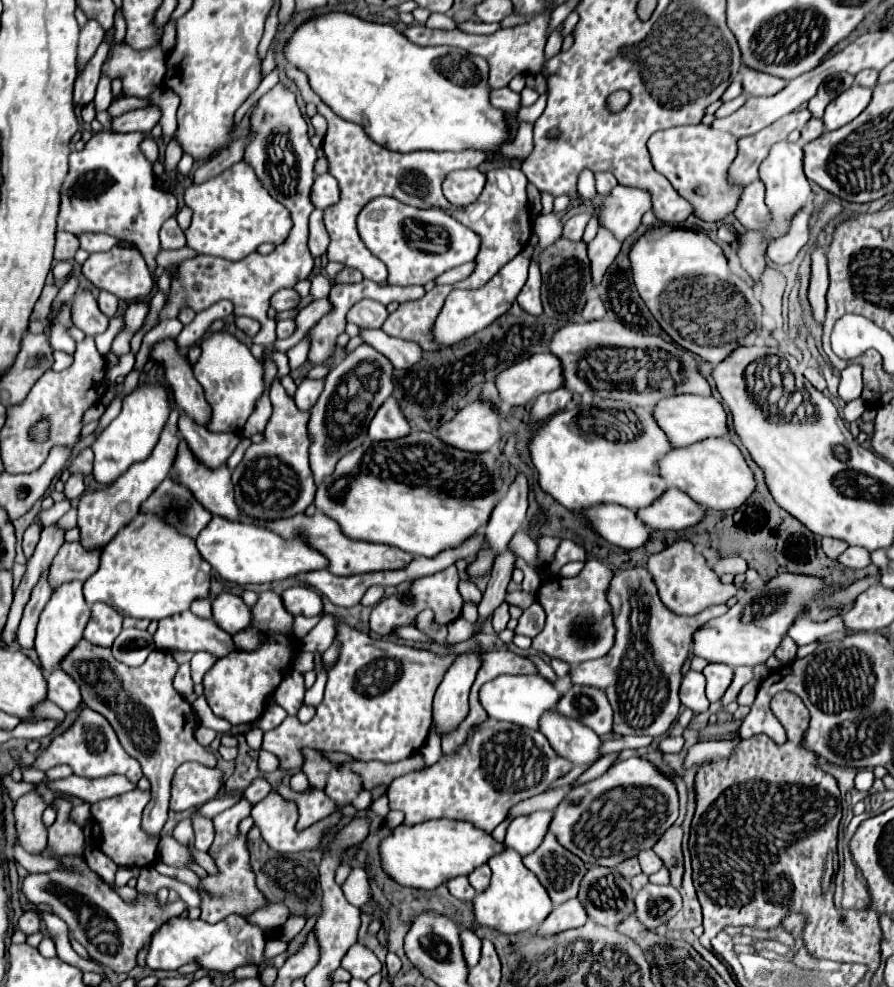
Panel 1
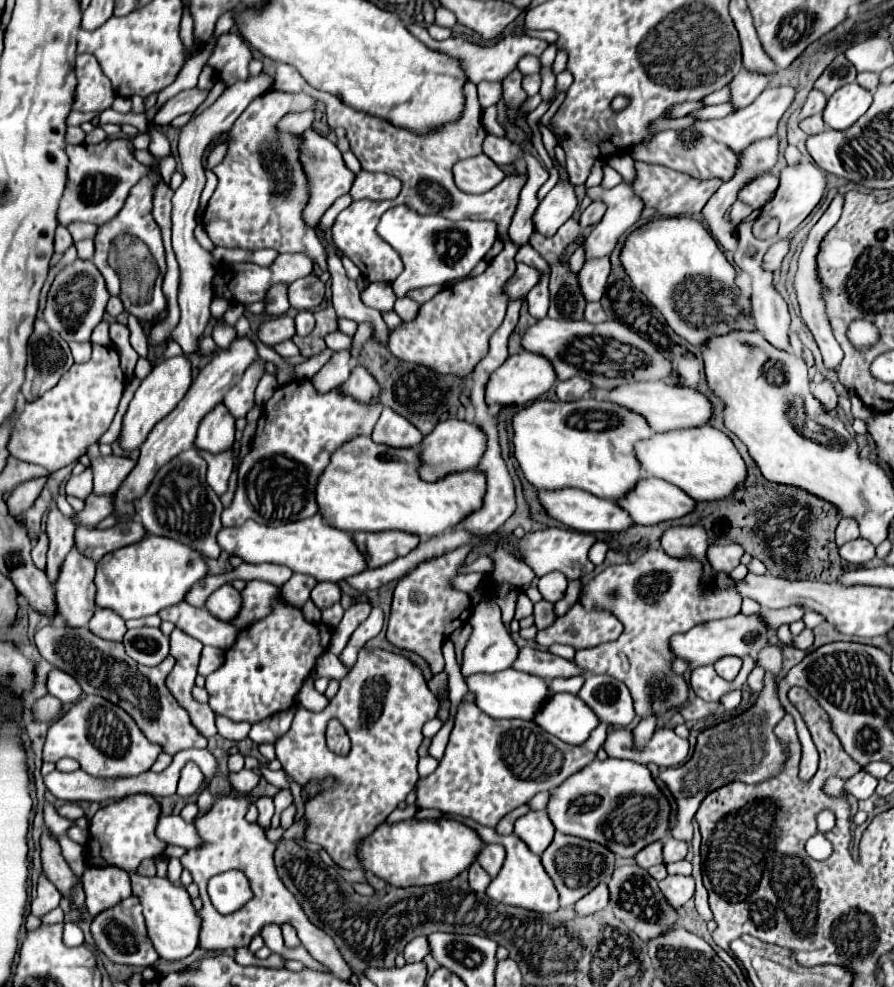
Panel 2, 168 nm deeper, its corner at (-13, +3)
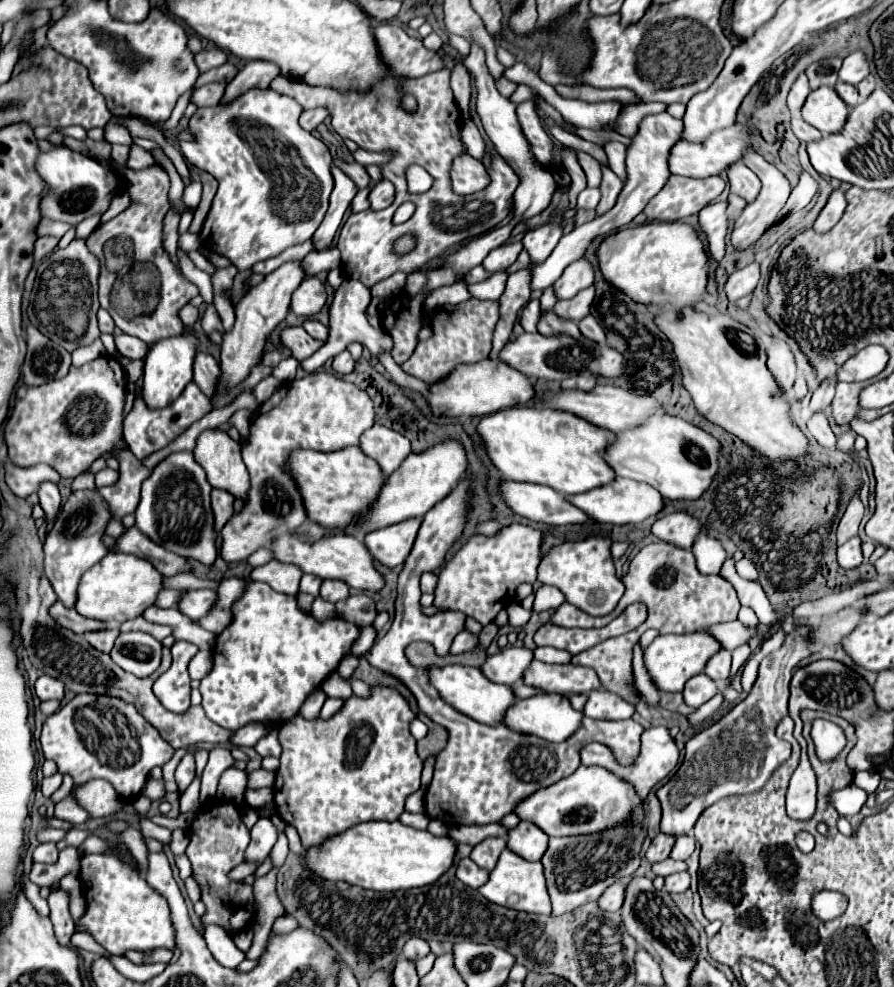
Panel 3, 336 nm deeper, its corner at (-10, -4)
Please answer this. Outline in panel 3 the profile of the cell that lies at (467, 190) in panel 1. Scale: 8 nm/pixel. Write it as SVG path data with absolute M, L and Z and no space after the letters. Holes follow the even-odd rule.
M458 155L454 159L450 179L452 179L452 189L458 195L470 195L482 191L490 181L486 167L470 155Z

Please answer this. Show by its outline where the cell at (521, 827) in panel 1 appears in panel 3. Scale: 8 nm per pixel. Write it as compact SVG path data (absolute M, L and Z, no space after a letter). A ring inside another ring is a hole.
M520 821L508 831L508 849L526 861L540 861L548 847L548 837L530 821Z

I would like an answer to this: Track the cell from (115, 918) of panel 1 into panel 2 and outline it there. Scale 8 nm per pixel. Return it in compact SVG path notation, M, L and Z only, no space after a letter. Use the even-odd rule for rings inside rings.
M129 896L121 900L119 904L99 912L93 922L91 922L91 936L97 944L97 948L115 964L129 964L129 966L139 966L147 968L153 966L159 954L153 950L153 944L149 942L144 917L141 913L137 898Z

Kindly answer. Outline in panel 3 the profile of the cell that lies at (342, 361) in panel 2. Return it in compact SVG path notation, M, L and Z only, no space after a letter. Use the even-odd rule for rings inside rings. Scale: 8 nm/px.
M342 351L342 353L338 353L338 357L334 357L332 367L338 375L348 375L354 369L354 359L348 351Z

